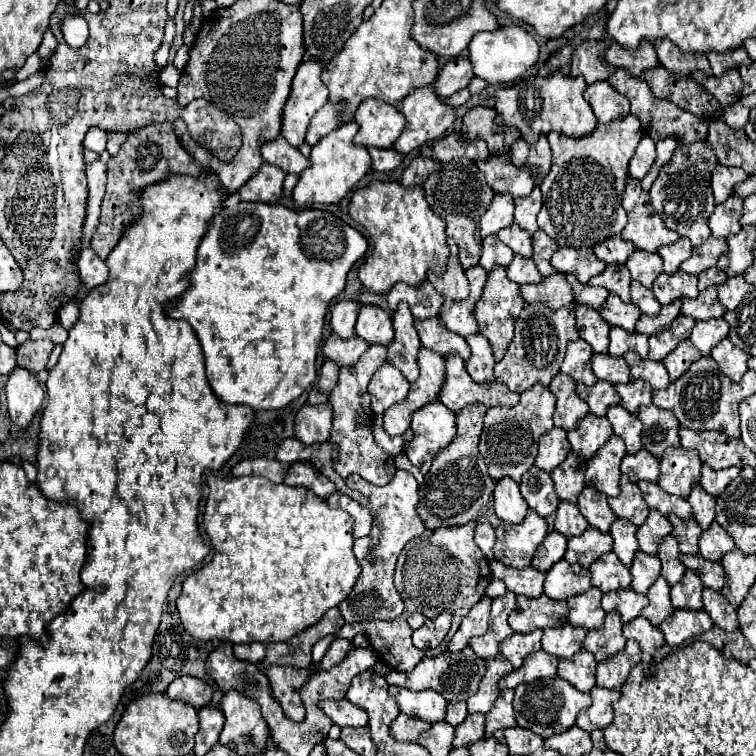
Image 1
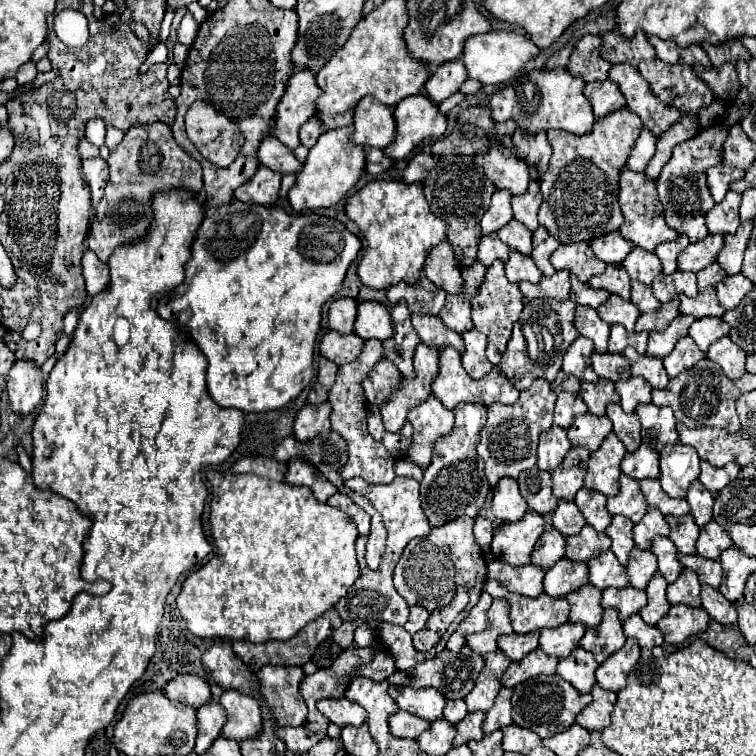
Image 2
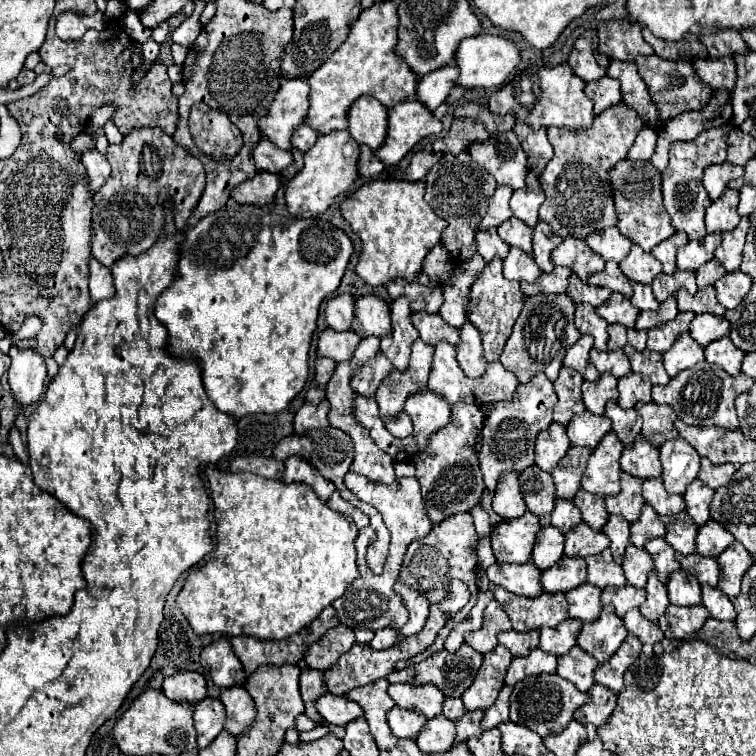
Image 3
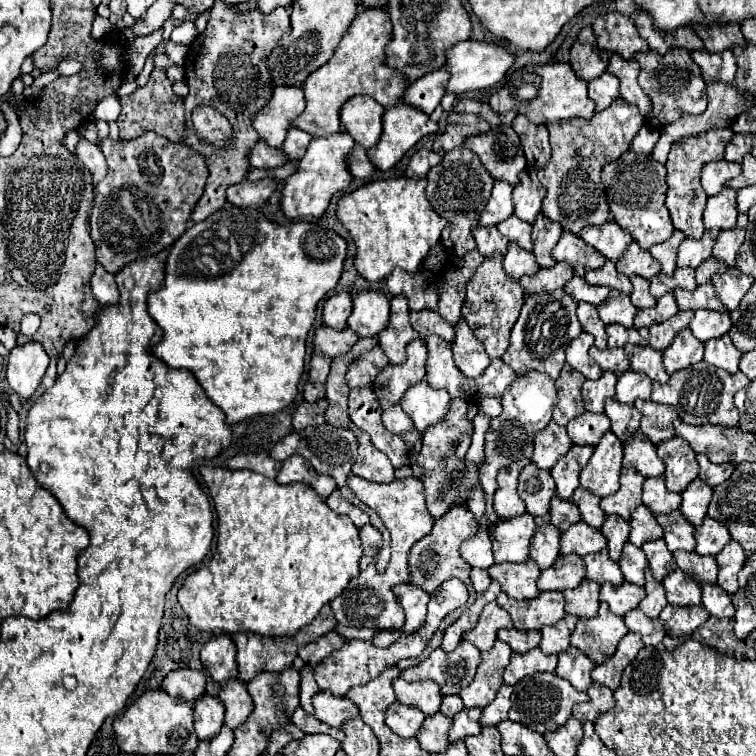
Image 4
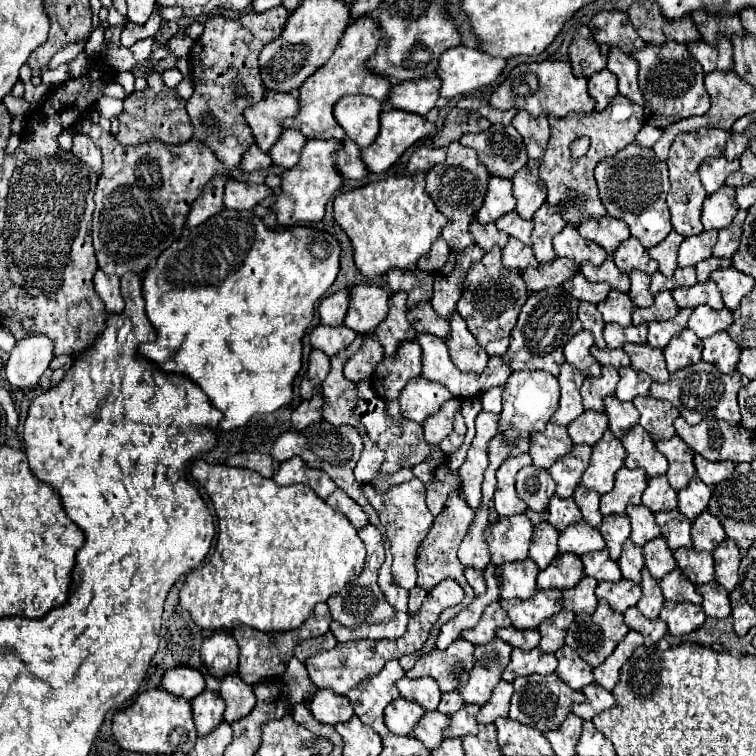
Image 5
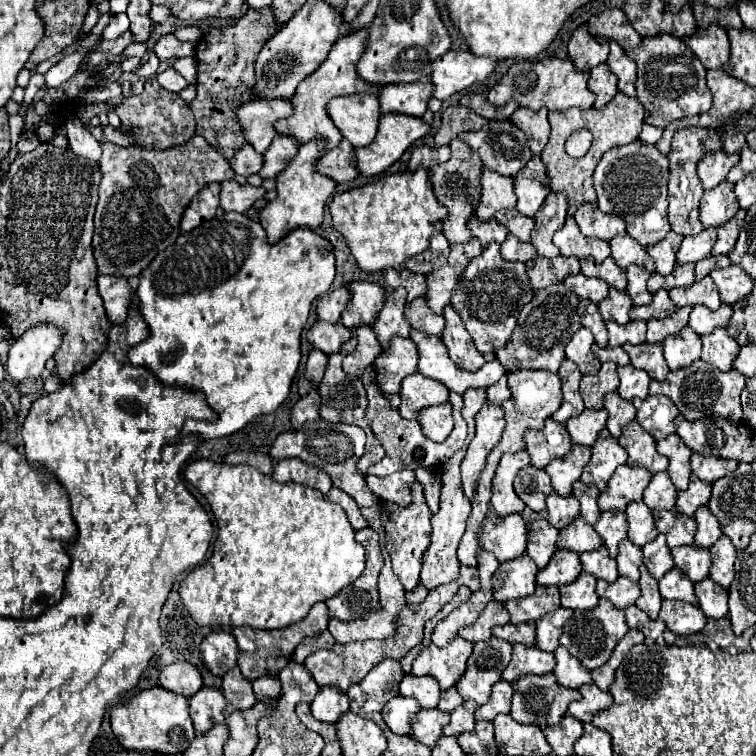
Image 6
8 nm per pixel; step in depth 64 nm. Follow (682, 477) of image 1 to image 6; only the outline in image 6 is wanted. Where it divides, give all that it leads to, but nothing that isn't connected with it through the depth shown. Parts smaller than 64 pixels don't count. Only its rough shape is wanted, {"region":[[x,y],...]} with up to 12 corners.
{"region":[[678,434],[656,442],[678,490],[688,488],[692,450]]}

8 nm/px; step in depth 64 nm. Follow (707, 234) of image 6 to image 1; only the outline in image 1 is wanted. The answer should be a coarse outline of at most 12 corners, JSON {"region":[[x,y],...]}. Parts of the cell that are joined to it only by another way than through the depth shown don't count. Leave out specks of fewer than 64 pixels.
{"region":[[710,236],[692,248],[680,270],[698,276],[716,266],[726,238]]}

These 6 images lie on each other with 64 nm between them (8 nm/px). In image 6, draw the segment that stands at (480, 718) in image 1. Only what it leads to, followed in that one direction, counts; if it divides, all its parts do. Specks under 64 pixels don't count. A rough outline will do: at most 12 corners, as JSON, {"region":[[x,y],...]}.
{"region":[[462,702],[442,728],[446,736],[472,732],[478,704]]}

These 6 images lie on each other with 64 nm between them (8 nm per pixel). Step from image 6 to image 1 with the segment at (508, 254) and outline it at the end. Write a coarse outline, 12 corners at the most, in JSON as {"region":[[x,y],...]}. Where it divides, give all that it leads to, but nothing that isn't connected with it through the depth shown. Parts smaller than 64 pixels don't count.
{"region":[[514,254],[506,274],[516,284],[542,280],[530,258]]}

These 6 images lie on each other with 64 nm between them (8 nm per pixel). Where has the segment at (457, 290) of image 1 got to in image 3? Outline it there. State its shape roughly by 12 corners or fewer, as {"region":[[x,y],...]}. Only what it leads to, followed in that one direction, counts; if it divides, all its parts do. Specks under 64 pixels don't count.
{"region":[[438,244],[422,270],[436,282],[448,282],[450,252]]}

